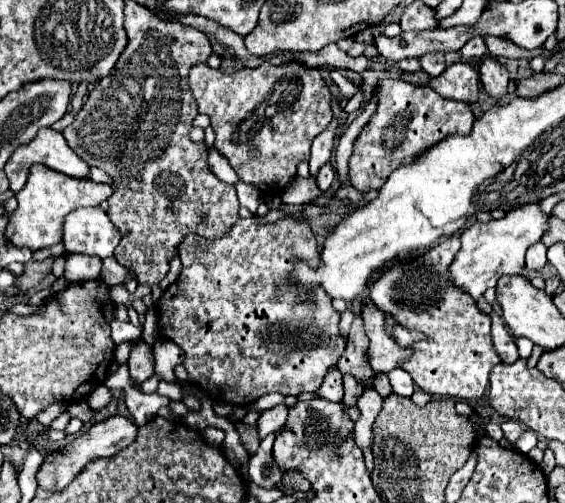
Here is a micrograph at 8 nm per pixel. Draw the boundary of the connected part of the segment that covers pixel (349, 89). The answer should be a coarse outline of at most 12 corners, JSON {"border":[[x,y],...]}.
{"border":[[338,70],[330,78],[340,86],[340,98],[350,98],[358,88]]}

